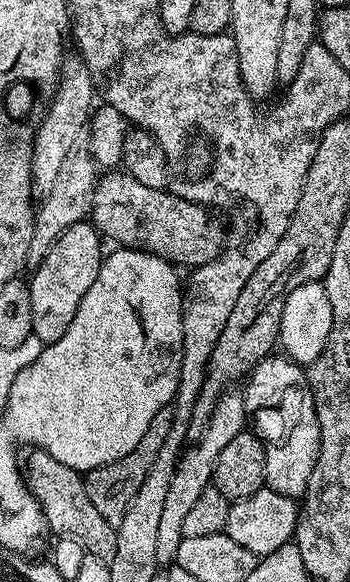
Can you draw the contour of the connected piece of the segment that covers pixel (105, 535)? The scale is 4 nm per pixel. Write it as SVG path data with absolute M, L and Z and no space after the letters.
M38 449L32 450L30 453L32 455L28 459L25 459L25 478L30 486L31 492L34 493L36 499L43 506L48 528L54 534L56 531L56 536L59 537L75 536L84 544L90 554L110 561L114 557L115 550L117 549L116 528L97 511L97 505L93 505L93 501L89 501L89 493L83 484L84 476L82 474L78 475L67 464L70 462L64 461L58 455L51 455L48 451L40 451Z

